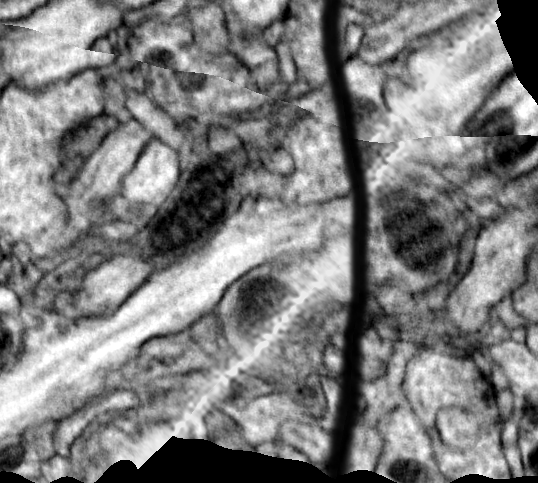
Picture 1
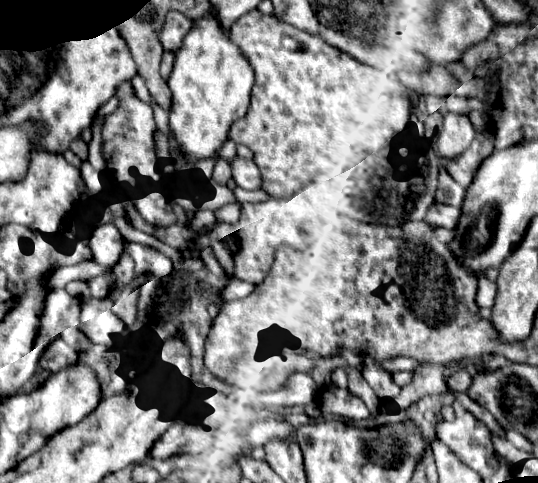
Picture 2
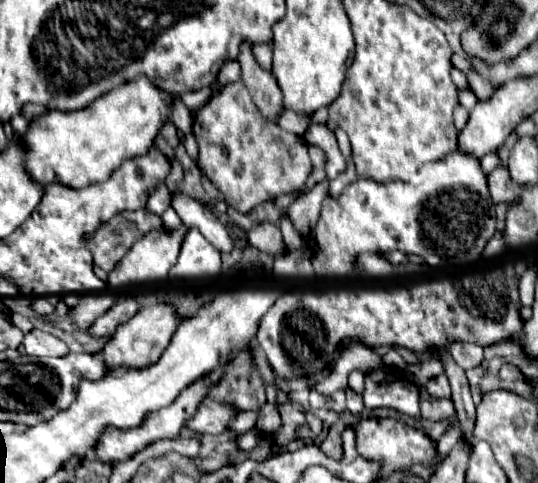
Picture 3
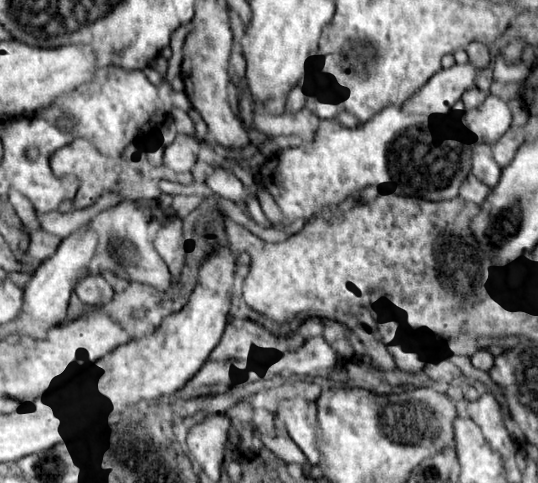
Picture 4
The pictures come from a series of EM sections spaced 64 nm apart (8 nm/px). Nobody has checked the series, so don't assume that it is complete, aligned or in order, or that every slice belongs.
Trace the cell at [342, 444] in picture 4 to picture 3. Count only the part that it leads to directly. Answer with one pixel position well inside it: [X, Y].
[397, 447]

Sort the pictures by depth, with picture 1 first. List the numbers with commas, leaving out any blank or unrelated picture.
1, 3, 2, 4

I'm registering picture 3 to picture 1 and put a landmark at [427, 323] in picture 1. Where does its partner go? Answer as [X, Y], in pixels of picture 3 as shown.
[492, 369]

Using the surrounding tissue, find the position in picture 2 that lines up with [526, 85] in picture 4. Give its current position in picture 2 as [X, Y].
[484, 103]

